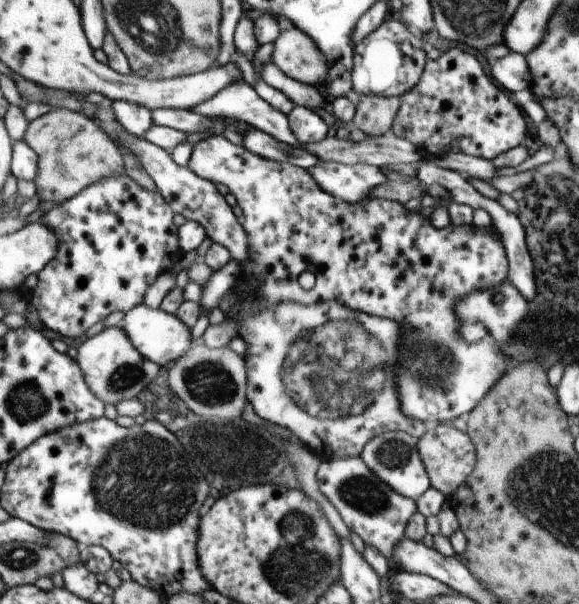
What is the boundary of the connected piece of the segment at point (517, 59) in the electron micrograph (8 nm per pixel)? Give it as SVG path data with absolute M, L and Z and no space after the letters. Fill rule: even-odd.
M510 51L502 58L490 60L491 75L494 81L513 94L530 87L530 73L527 59L521 53Z

